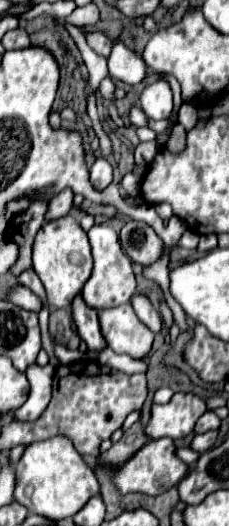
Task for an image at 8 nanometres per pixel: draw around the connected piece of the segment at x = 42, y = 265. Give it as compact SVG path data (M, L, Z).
M62 216L40 228L34 240L32 264L46 288L46 298L50 308L70 308L70 300L78 296L92 274L92 254L86 232L80 228L74 216Z

